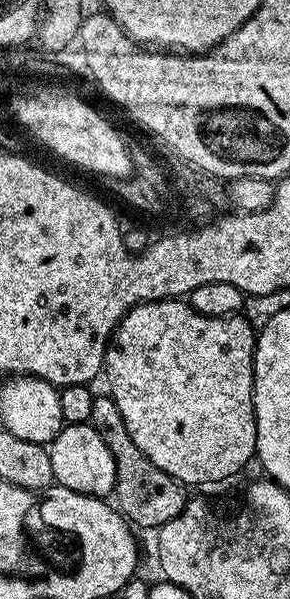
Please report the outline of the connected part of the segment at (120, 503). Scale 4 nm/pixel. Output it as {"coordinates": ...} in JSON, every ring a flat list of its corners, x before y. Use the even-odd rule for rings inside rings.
{"coordinates":[[96,395,91,417,92,428,106,441,106,449,114,459,116,466,116,489,114,506,133,528,152,527,158,529,166,525,166,521,174,521,178,513,182,513,186,502,185,484,180,483,170,473,162,473,156,465,140,449,134,445,130,433,126,433,126,425,122,421,122,413,118,413,118,405,114,405,111,395]]}

